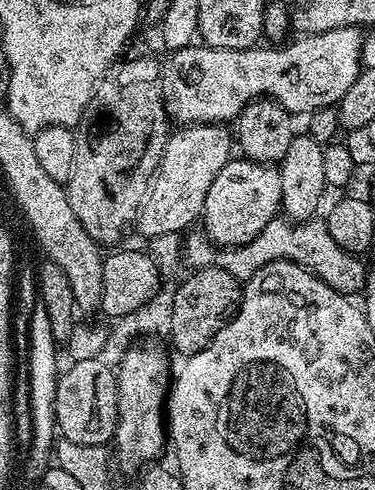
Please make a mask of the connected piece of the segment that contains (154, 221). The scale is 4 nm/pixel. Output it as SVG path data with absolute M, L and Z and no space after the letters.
M192 124L178 130L167 137L147 198L137 213L137 227L143 236L167 236L170 232L190 229L194 225L191 223L203 215L205 194L209 194L213 178L221 174L221 166L233 156L233 136L224 125Z

